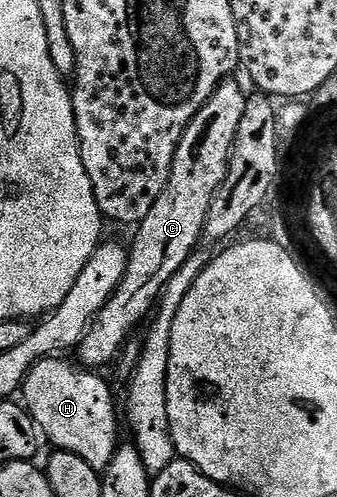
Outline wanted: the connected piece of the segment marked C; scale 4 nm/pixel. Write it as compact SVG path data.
M229 82L218 83L212 97L198 109L197 116L181 132L171 173L151 209L136 224L137 236L133 239L133 247L131 243L128 248L129 260L123 281L119 281L107 305L103 305L101 314L89 324L88 330L79 340L80 358L86 364L97 365L93 363L112 361L113 355L109 350L113 346L119 349L126 344L125 338L129 331L140 323L145 314L150 314L167 281L171 281L173 274L179 270L179 265L183 265L183 261L191 257L191 253L197 248L197 242L203 238L211 197L225 179L235 133L245 112L246 92L241 92L239 84Z

